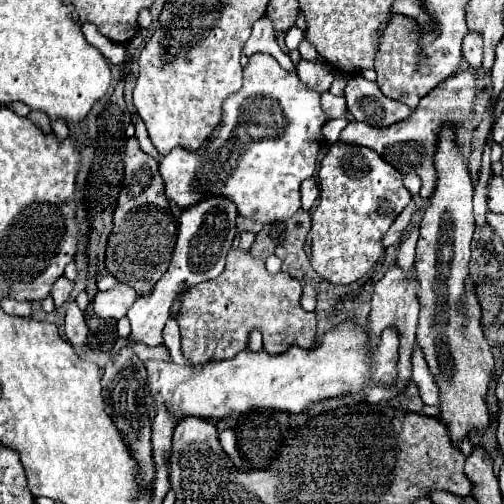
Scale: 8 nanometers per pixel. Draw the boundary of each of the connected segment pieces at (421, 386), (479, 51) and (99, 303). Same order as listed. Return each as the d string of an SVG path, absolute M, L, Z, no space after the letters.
M416 347L412 354L412 380L417 384L421 400L431 406L439 406L439 391L424 359L422 350Z
M469 32L465 38L463 38L463 58L467 60L467 64L479 72L479 64L481 64L481 58L483 58L483 38L475 32Z
M119 284L113 290L97 292L93 302L91 302L91 308L101 318L119 320L119 318L127 316L127 310L131 308L131 304L135 300L137 300L137 292L131 286L127 286L127 284Z

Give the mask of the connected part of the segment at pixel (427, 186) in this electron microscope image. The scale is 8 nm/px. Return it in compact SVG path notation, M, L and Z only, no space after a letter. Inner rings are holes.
M473 70L459 72L459 74L451 76L451 78L447 78L445 84L437 86L425 98L421 98L419 106L413 110L413 116L409 116L407 120L385 128L377 128L365 122L353 120L347 124L347 128L341 130L339 142L377 150L379 156L383 156L383 160L387 160L391 166L395 166L401 174L419 174L421 180L423 180L419 196L421 196L423 202L427 202L429 196L431 196L431 190L435 188L433 152L435 152L437 130L439 130L441 122L451 122L453 126L461 124L467 118L467 114L471 112L471 108L473 108L475 94L477 94L477 82L475 82Z

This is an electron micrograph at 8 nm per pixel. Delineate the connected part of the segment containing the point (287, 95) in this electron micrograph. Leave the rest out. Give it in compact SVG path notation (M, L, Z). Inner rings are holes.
M253 54L243 68L243 88L223 102L223 118L207 144L197 152L175 148L161 158L165 196L181 208L189 208L205 196L219 194L231 198L239 214L247 218L259 222L287 220L301 208L301 182L315 172L325 122L319 94L309 92L297 74L285 72L271 56ZM255 130L263 130L263 134L255 134Z

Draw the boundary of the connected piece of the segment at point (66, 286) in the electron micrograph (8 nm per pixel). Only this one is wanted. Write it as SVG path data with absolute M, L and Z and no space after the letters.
M61 276L59 280L55 280L53 290L51 290L51 296L53 296L53 300L55 300L55 306L61 306L61 304L69 298L71 290L73 290L73 282L67 280L65 276Z

